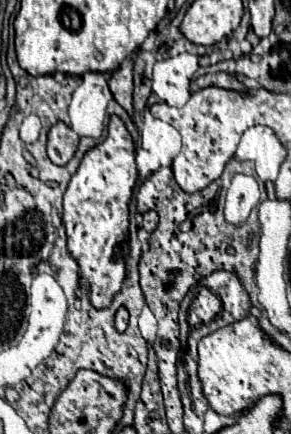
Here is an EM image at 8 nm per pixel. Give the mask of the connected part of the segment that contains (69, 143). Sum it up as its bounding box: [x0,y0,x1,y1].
[48,121,78,165]

